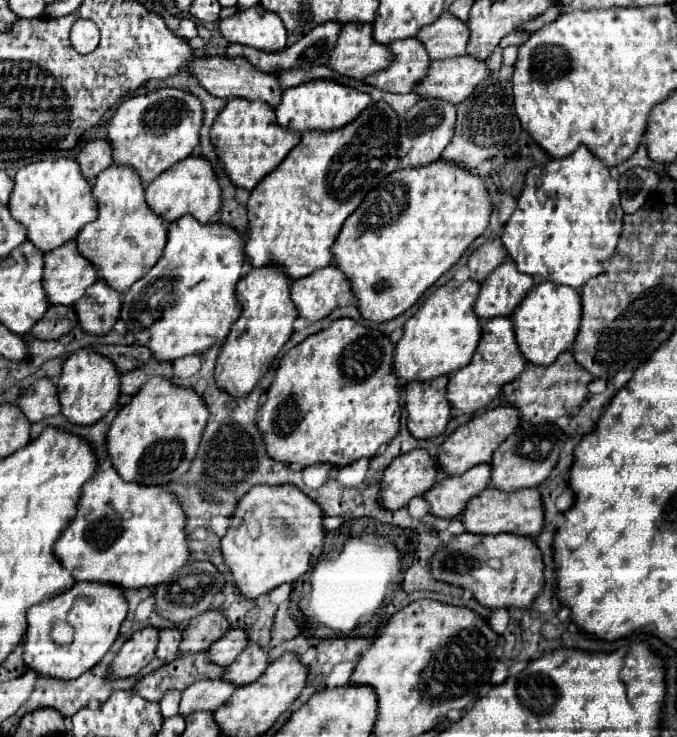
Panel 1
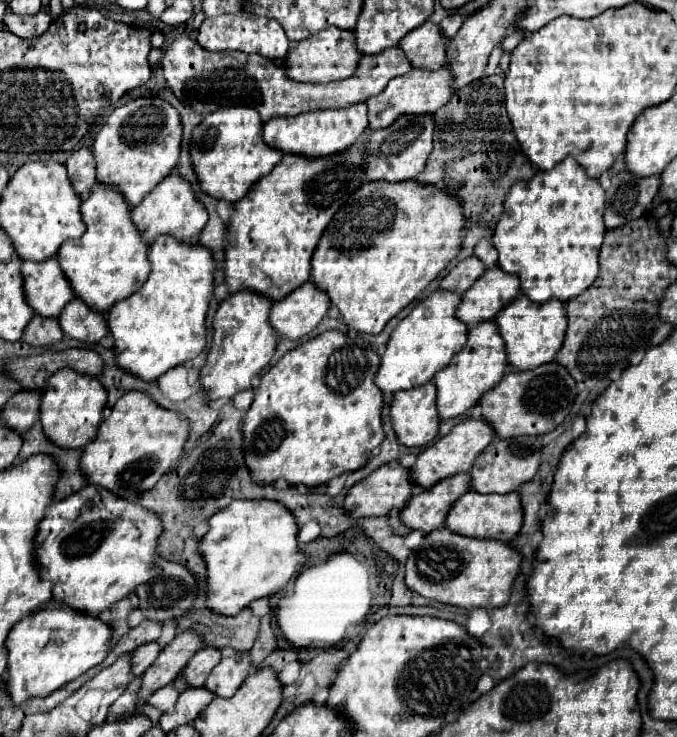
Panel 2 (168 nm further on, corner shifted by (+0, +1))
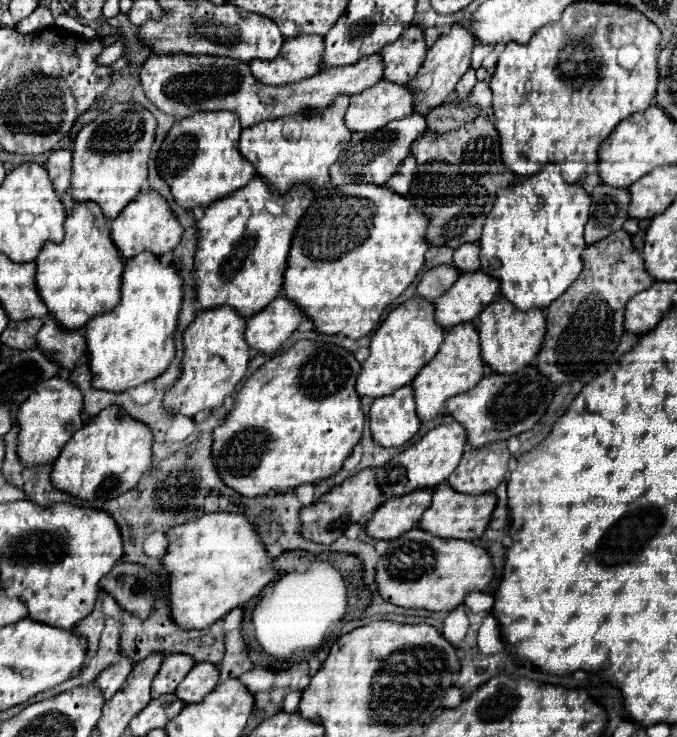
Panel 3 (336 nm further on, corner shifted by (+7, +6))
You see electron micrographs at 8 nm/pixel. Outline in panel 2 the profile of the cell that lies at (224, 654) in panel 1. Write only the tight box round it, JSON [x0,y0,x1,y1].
[180,649,222,687]

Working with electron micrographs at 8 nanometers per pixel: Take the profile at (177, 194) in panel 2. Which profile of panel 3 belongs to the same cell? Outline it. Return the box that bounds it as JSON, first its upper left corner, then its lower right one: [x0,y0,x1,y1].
[111,190,183,260]

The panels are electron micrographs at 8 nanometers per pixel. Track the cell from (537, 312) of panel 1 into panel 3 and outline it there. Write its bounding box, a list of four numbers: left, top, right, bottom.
[477,304,547,374]

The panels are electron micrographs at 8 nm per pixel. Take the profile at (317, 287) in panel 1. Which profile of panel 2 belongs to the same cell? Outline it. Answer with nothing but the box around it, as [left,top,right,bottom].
[268,281,330,339]

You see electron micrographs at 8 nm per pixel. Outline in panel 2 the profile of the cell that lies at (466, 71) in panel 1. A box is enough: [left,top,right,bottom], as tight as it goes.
[366,67,454,129]

